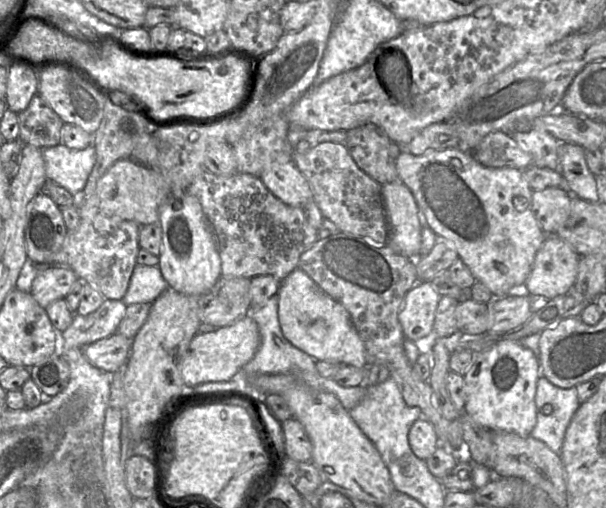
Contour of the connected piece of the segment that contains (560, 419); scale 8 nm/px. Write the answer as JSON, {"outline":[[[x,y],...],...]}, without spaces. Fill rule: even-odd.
{"outline":[[[542,376],[537,381],[535,395],[537,423],[531,436],[544,442],[554,453],[560,456],[566,430],[580,407],[577,388],[560,388]],[[546,404],[553,407],[550,415],[541,412]]]}

